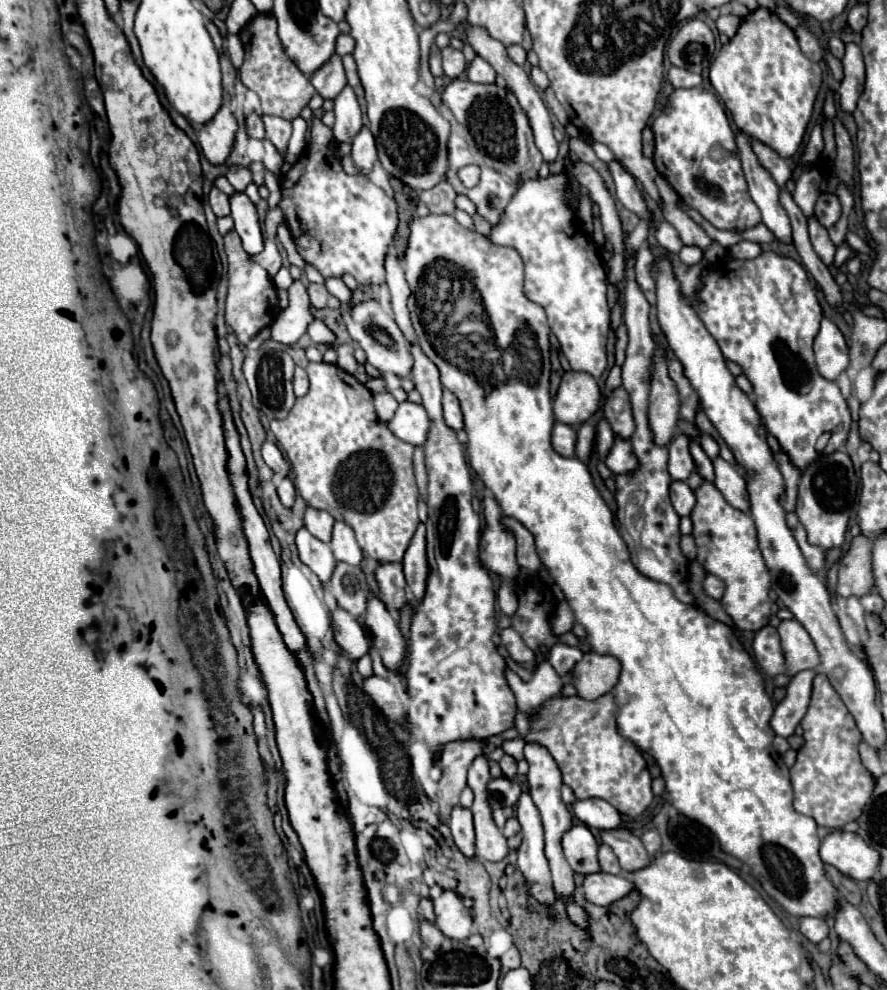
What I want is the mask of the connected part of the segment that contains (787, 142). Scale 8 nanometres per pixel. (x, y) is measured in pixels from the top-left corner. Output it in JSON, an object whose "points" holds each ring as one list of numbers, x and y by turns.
{"points":[[757,8,741,22,737,34,727,44,723,44,719,56,715,58,709,80,723,100,725,108,731,112,737,128,741,128,749,136,755,136,755,140,767,144,783,158,791,158,799,150,805,128,813,114,817,90,821,86,821,68,819,64,803,56,795,32,787,24,783,24,775,12,767,8]]}

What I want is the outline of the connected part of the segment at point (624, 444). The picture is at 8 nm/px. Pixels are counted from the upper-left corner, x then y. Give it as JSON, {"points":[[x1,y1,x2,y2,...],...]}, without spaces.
{"points":[[615,438,615,444,605,460,607,468,617,476,617,474,631,474,637,470,637,456,631,450,631,442,629,440,621,440]]}

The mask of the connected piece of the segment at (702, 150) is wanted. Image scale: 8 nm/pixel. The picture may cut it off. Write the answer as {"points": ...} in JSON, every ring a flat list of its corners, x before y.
{"points":[[701,86,673,90,665,110,651,128,655,132,655,168,685,204,699,210,721,230,747,230,761,222,759,210,747,192,735,134,725,108,713,92]]}

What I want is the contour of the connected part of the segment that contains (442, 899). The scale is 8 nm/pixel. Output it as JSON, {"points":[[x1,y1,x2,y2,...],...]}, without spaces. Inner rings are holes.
{"points":[[445,890,437,900,433,900,435,904,435,916,437,916,437,928,451,940,465,940,471,934,471,912,463,906,461,898,451,892]]}

